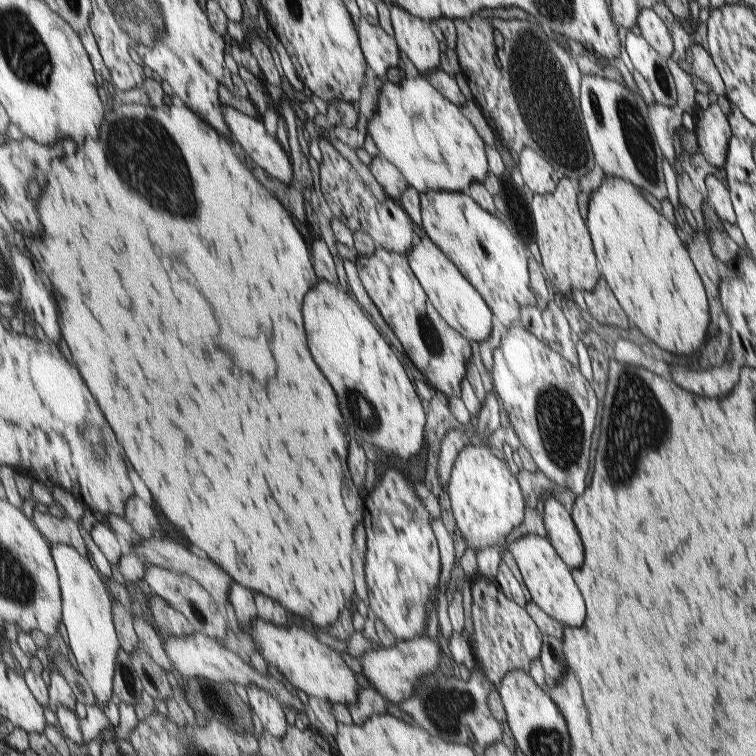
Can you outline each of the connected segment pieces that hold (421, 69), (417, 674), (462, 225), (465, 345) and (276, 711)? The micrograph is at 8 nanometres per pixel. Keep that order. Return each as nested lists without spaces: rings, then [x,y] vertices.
[[[389,6],[391,22],[399,50],[402,50],[418,72],[426,76],[433,70],[440,69],[444,55],[438,47],[438,39],[432,33],[430,24],[412,16],[400,6]]]
[[[424,634],[414,640],[398,641],[398,644],[392,648],[384,649],[376,646],[374,650],[361,656],[360,662],[362,672],[370,682],[370,686],[373,686],[378,694],[382,694],[386,702],[398,706],[402,700],[408,700],[412,696],[414,686],[418,684],[422,676],[428,676],[438,670],[441,656],[439,640]]]
[[[427,190],[419,193],[419,199],[421,226],[432,242],[476,288],[476,292],[482,296],[504,327],[509,329],[518,324],[520,308],[537,305],[528,275],[529,251],[522,244],[518,244],[518,240],[502,220],[484,210],[467,192]]]
[[[378,248],[372,256],[358,255],[358,276],[380,311],[382,318],[404,346],[405,353],[424,374],[435,390],[448,398],[461,398],[461,384],[466,374],[466,362],[470,360],[470,342],[452,327],[434,308],[422,285],[410,268],[406,254]]]
[[[252,684],[248,687],[248,695],[252,710],[262,720],[264,727],[272,735],[282,739],[288,732],[286,710],[278,698],[265,688]]]

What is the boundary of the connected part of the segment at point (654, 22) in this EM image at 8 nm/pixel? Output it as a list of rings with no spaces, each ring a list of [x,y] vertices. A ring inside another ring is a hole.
[[[640,9],[636,23],[642,38],[662,56],[670,58],[674,51],[672,37],[662,18],[652,9]]]

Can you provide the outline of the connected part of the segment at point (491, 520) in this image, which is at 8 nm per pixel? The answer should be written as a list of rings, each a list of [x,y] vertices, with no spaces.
[[[464,446],[452,466],[448,483],[451,508],[466,546],[476,553],[508,542],[512,530],[524,520],[524,498],[516,478],[506,468],[506,460],[496,457],[489,446]]]

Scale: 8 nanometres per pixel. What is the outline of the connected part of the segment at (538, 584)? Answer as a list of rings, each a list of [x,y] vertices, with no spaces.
[[[527,534],[512,543],[508,543],[508,546],[534,604],[560,624],[582,626],[584,616],[586,616],[584,598],[582,598],[574,578],[570,576],[570,568],[562,562],[562,558],[558,556],[558,552],[548,542],[547,537],[542,538],[540,535]]]

